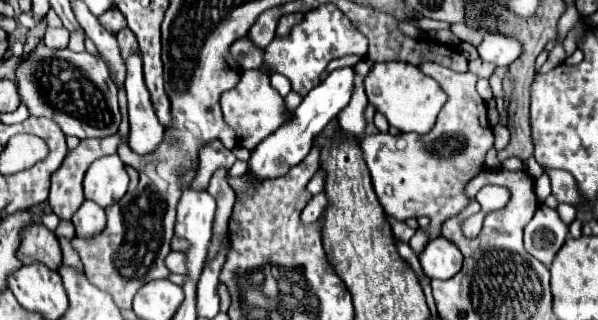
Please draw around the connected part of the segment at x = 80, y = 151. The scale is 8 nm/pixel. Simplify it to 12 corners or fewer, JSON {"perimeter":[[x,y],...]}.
{"perimeter":[[119,134],[81,140],[51,178],[49,206],[71,220],[85,170],[115,154]]}

